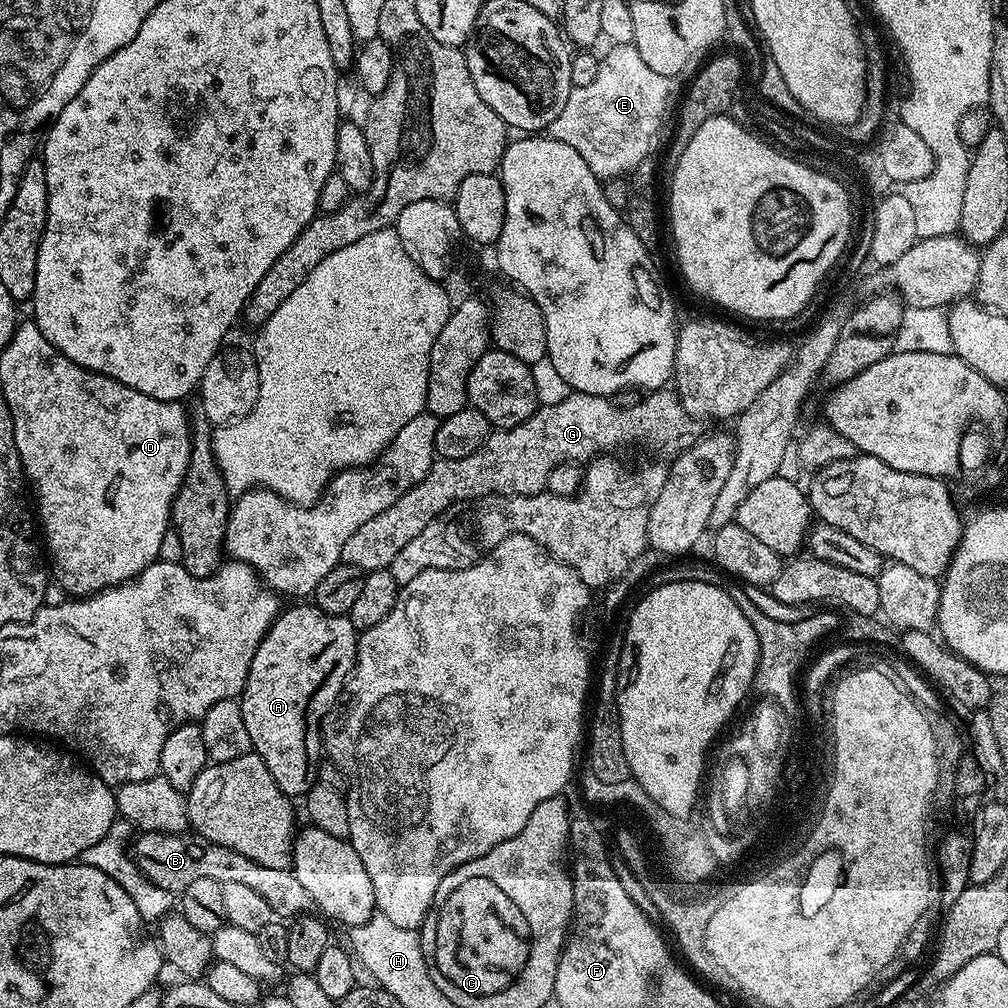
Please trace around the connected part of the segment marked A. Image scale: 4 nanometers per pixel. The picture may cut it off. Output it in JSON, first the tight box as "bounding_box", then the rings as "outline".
{"bounding_box":[238,603,358,798],"outline":[[[315,603],[293,604],[296,604],[293,608],[285,607],[281,611],[272,623],[272,629],[262,638],[258,650],[254,650],[254,662],[250,662],[250,674],[238,699],[242,719],[246,721],[246,730],[250,733],[252,751],[260,755],[262,762],[266,762],[266,770],[270,770],[270,774],[274,774],[274,782],[278,782],[278,790],[285,792],[289,798],[303,798],[318,782],[322,759],[320,723],[335,706],[340,691],[342,696],[356,666],[358,629],[347,616],[326,614]]]}

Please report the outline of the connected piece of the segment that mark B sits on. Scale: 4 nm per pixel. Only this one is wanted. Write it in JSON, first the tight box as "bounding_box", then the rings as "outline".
{"bounding_box":[130,832,313,922],"outline":[[[140,832],[137,837],[130,844],[130,855],[136,869],[147,880],[154,882],[154,886],[167,892],[179,894],[198,878],[214,878],[214,882],[219,884],[234,882],[253,889],[270,905],[273,917],[284,922],[305,915],[313,907],[310,894],[306,894],[306,889],[302,887],[302,882],[298,882],[291,867],[258,866],[258,862],[250,862],[250,858],[238,854],[238,850],[218,846],[195,834]]]}

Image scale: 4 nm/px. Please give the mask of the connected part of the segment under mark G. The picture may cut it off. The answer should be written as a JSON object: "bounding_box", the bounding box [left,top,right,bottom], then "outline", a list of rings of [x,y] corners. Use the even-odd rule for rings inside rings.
{"bounding_box":[340,386,702,574],"outline":[[[665,386],[659,390],[652,390],[641,404],[633,408],[619,408],[618,405],[606,396],[595,396],[585,392],[569,391],[562,402],[553,404],[540,404],[526,422],[522,422],[513,428],[502,428],[494,430],[486,438],[484,445],[474,454],[467,458],[450,458],[449,460],[435,459],[422,482],[418,482],[394,506],[386,506],[382,514],[374,514],[370,522],[358,526],[354,535],[342,546],[340,555],[343,563],[350,566],[358,566],[365,574],[377,572],[380,568],[391,569],[394,558],[402,551],[402,546],[407,546],[413,538],[418,538],[430,522],[441,519],[444,511],[451,506],[455,500],[471,502],[479,496],[536,496],[539,492],[545,491],[550,478],[550,470],[559,464],[571,464],[573,462],[591,462],[597,456],[615,453],[615,448],[623,444],[645,444],[652,452],[661,452],[664,458],[672,458],[684,452],[690,445],[696,443],[702,435],[701,421],[691,416],[682,406],[678,394],[671,387]]]}

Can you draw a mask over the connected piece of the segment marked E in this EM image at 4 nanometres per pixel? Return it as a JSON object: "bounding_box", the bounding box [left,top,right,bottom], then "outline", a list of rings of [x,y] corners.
{"bounding_box":[546,44,672,182],"outline":[[[614,44],[607,50],[594,82],[573,88],[570,98],[566,98],[566,106],[562,106],[562,114],[546,129],[547,135],[558,142],[574,146],[586,166],[604,182],[616,176],[628,176],[639,163],[653,155],[652,143],[660,132],[668,95],[672,92],[669,77],[650,70],[642,62],[642,54],[638,54],[635,44]]]}

